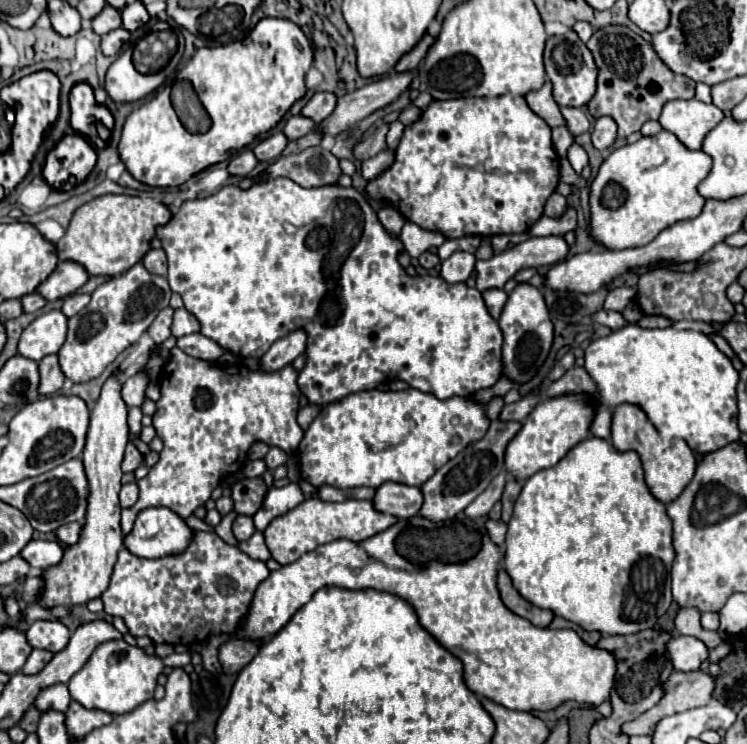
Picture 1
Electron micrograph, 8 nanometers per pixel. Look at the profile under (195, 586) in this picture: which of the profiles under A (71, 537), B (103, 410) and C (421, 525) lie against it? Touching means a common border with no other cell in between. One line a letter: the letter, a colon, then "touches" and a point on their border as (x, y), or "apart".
A: apart
B: touches (111, 573)
C: touches (248, 613)

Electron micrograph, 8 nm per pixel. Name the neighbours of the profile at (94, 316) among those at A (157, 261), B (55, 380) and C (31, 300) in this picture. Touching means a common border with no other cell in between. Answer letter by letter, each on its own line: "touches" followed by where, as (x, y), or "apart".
A: touches (150, 272)
B: touches (60, 367)
C: apart

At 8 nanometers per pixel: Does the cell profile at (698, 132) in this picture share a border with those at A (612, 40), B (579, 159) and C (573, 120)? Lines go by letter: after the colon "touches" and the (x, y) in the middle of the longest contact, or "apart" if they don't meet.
A: touches (670, 100)
B: apart
C: apart

